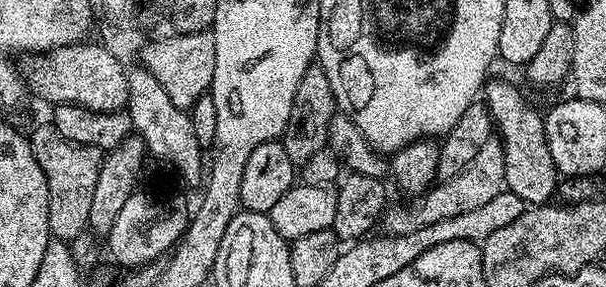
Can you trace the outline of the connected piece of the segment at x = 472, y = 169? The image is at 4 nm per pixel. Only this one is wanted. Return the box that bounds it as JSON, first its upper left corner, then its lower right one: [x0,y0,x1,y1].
[383,137,505,234]

